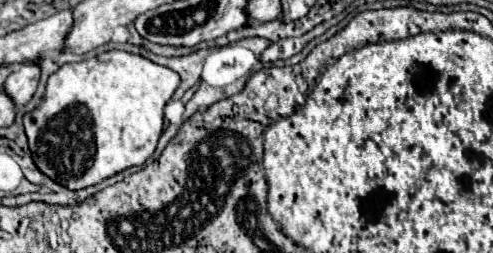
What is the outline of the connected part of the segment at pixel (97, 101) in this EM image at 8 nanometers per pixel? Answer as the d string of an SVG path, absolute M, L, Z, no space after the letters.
M123 50L103 52L101 60L89 58L75 64L63 64L49 76L43 102L33 112L23 114L33 164L53 182L69 190L81 190L125 168L141 166L155 152L163 130L163 108L171 100L177 86L177 72Z

